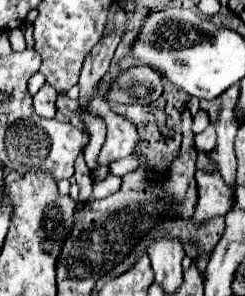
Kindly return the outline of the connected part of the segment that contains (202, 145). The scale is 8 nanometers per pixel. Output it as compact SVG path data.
M210 123L204 133L196 135L194 149L196 149L196 153L210 153L214 147L216 147L216 131L214 131L214 125Z

